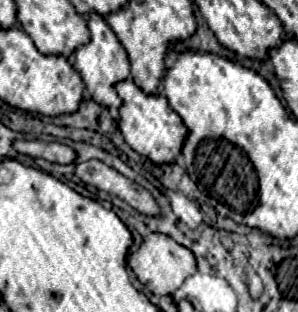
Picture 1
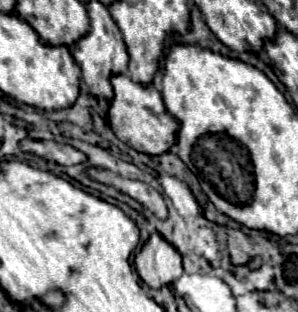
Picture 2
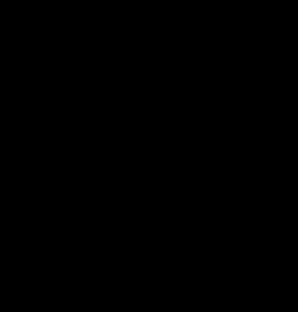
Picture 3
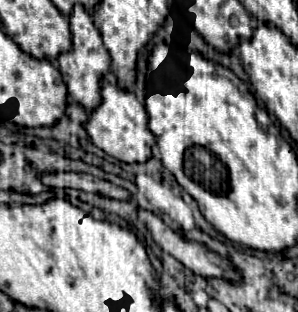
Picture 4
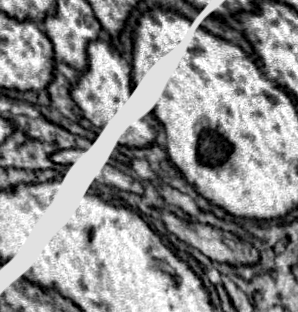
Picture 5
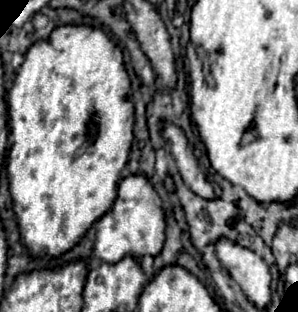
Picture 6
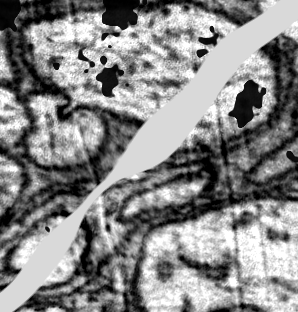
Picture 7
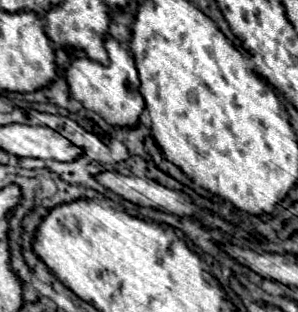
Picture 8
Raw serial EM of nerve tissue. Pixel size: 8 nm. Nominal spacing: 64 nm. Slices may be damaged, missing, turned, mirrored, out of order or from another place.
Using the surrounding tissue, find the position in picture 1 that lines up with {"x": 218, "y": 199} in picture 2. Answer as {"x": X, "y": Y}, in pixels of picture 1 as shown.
{"x": 221, "y": 203}

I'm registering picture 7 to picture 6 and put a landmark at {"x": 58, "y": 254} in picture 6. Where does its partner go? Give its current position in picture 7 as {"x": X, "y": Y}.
{"x": 32, "y": 58}

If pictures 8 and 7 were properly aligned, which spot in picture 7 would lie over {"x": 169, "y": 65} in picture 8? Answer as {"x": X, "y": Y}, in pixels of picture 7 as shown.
{"x": 78, "y": 67}

